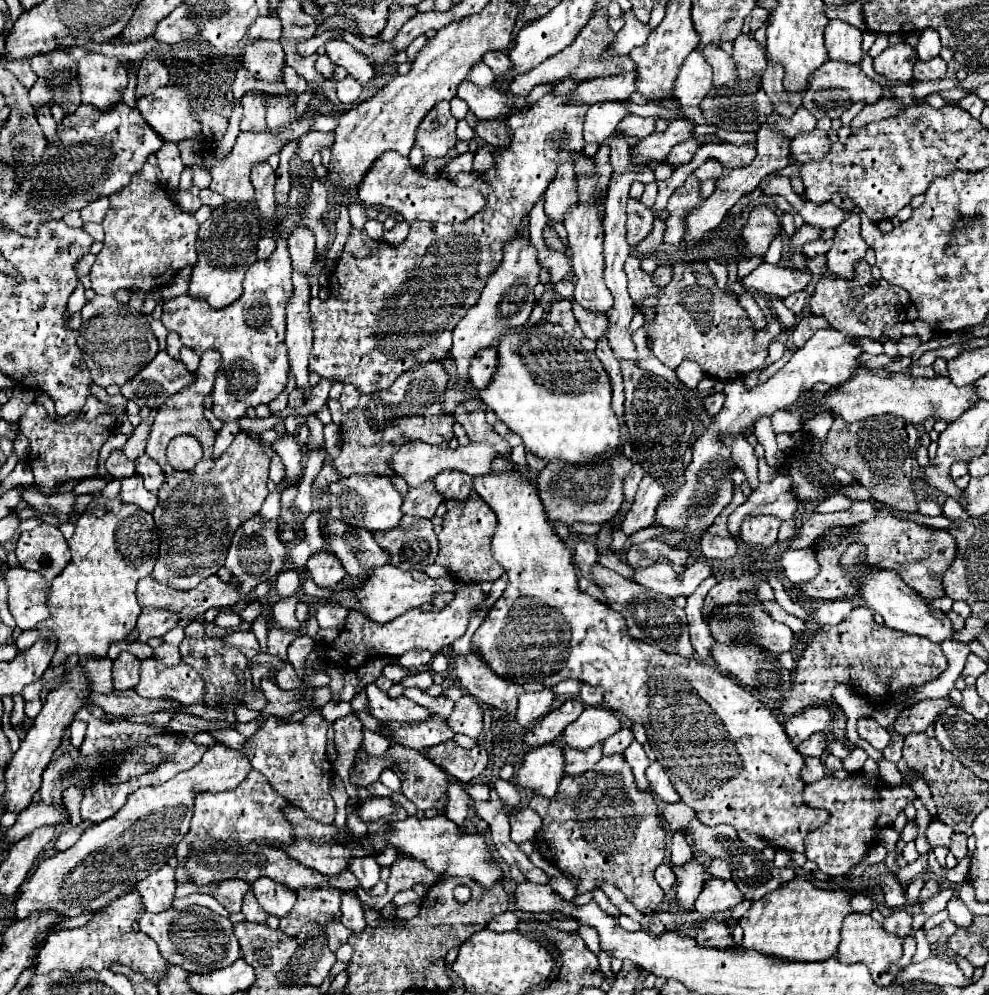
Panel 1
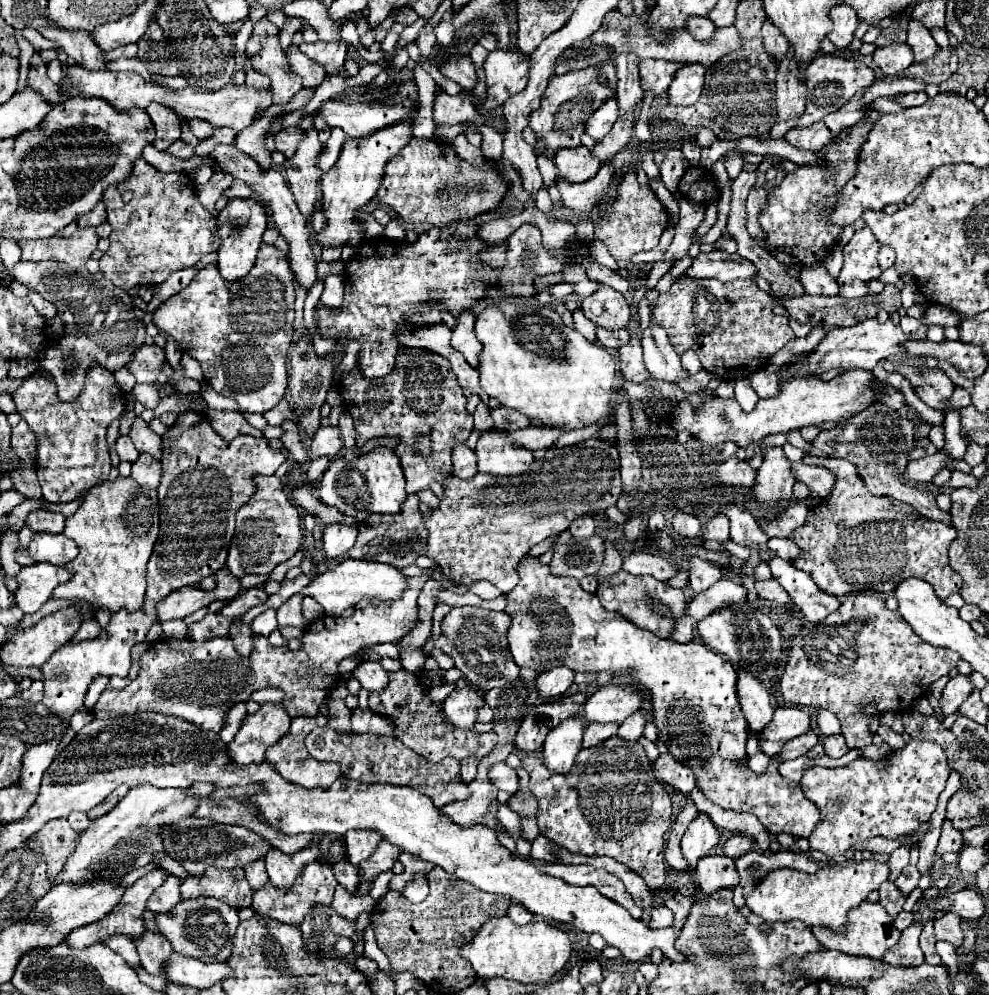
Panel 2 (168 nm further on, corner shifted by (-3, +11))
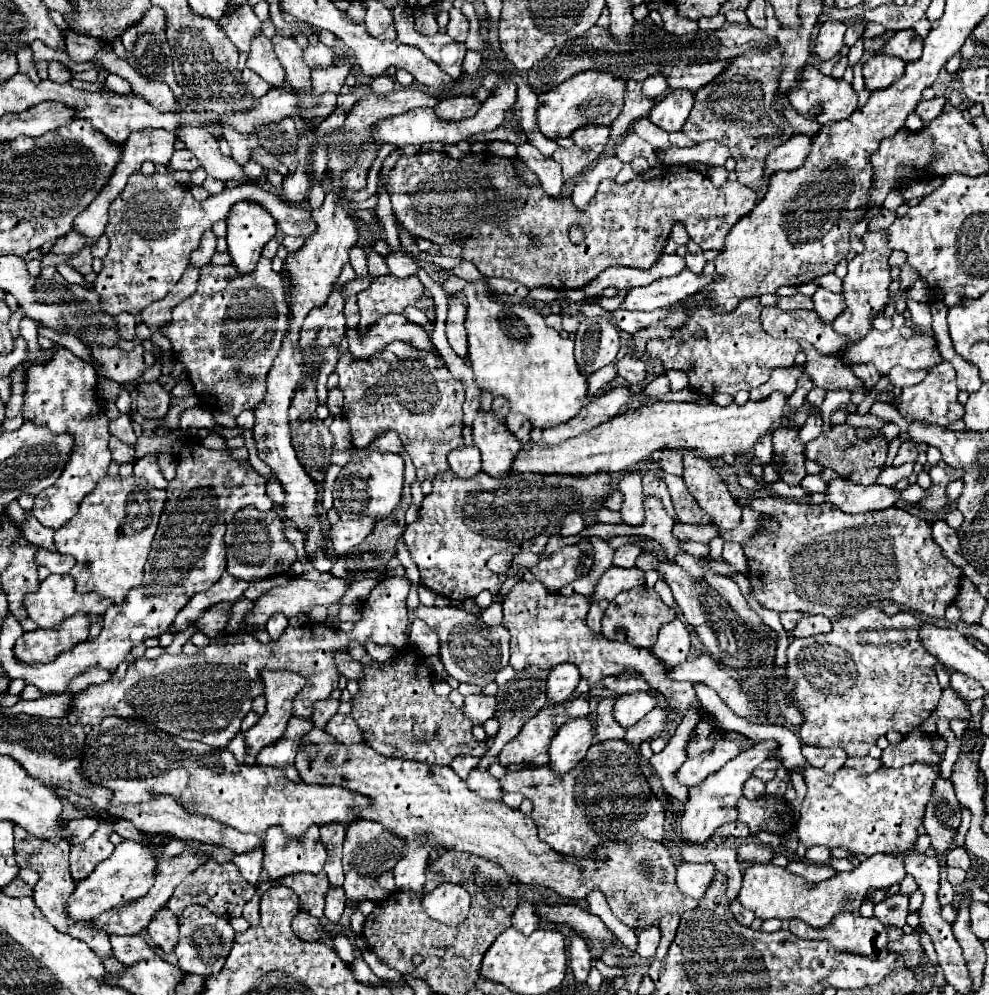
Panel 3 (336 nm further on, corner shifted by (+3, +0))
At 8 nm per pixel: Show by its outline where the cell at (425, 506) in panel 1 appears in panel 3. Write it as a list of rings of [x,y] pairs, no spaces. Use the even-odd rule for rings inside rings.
[[[393,342],[369,358],[351,358],[349,352],[341,354],[335,372],[339,374],[339,388],[345,394],[343,416],[351,426],[353,446],[367,446],[379,430],[395,430],[417,468],[419,482],[433,480],[435,474],[449,470],[447,454],[463,446],[461,406],[465,400],[465,386],[449,374],[439,354],[433,354],[433,350],[417,350],[415,346],[409,346],[409,342]]]

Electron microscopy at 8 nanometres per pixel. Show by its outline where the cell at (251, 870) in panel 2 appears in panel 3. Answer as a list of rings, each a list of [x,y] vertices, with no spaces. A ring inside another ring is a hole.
[[[263,848],[249,850],[247,854],[235,854],[235,856],[233,856],[233,862],[239,866],[241,874],[243,874],[251,884],[255,884],[255,882],[259,880],[261,860],[263,860]]]

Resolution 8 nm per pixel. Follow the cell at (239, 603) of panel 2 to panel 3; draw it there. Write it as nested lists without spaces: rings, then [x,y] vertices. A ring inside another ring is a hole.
[[[229,602],[215,604],[215,606],[207,608],[207,610],[193,622],[193,626],[197,626],[197,630],[203,632],[207,638],[215,638],[215,636],[225,628],[229,610],[231,610],[231,604],[229,604]]]

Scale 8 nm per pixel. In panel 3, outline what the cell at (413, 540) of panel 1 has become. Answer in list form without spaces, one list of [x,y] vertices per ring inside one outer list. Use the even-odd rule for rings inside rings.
[[[405,484],[405,492],[403,492],[403,498],[401,498],[401,504],[397,506],[397,510],[389,518],[377,522],[377,526],[375,526],[377,530],[373,530],[371,536],[367,536],[361,544],[357,544],[353,550],[349,550],[349,554],[341,554],[335,560],[331,574],[337,578],[343,578],[343,580],[349,580],[349,582],[361,580],[361,578],[377,578],[379,574],[385,574],[387,562],[395,556],[395,544],[403,534],[405,512],[409,506],[411,506],[411,488],[409,488],[409,484]]]

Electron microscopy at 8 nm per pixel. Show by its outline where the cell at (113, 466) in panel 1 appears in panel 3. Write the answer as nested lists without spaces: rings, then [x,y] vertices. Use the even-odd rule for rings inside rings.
[[[111,438],[109,440],[109,450],[113,454],[113,460],[117,464],[125,464],[125,462],[131,462],[133,460],[133,454],[135,454],[135,448],[133,446],[125,446],[121,440],[117,438]]]

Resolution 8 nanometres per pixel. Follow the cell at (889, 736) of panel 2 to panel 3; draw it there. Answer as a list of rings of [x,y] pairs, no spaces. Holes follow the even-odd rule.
[[[917,724],[913,730],[907,732],[907,738],[883,750],[883,758],[881,758],[883,766],[901,768],[913,762],[935,762],[939,770],[939,764],[943,762],[943,754],[935,752],[933,742],[929,738],[931,734],[921,724]]]

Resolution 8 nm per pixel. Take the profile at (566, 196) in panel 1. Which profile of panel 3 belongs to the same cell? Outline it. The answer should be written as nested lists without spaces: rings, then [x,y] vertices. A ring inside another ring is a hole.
[[[571,146],[571,148],[557,148],[553,154],[553,160],[563,166],[563,178],[571,180],[579,176],[583,170],[587,170],[599,154],[601,154],[601,148],[581,150],[579,146]]]

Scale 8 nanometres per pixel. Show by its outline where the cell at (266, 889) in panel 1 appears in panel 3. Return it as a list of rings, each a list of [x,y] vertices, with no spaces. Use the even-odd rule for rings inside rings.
[[[273,826],[273,830],[265,832],[263,844],[263,870],[271,880],[297,872],[319,874],[325,866],[327,852],[321,846],[317,826],[311,826],[305,834],[299,834],[299,838],[285,838],[285,834]]]

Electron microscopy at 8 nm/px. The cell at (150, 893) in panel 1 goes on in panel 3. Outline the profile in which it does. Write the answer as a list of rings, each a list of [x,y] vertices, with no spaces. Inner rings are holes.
[[[163,908],[157,912],[155,920],[147,926],[147,934],[151,936],[151,940],[157,948],[171,954],[173,946],[177,946],[177,938],[179,938],[179,918],[171,910]]]

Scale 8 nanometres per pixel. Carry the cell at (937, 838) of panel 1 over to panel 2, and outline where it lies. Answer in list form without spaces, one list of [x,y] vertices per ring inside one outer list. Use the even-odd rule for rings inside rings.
[[[945,819],[943,827],[941,827],[941,837],[939,837],[939,845],[937,845],[937,855],[943,855],[947,851],[959,851],[963,847],[963,837],[959,831],[955,831],[955,827],[951,827],[951,821]]]

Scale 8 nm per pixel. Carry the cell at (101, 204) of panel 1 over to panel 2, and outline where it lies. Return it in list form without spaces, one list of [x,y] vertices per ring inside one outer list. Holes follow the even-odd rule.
[[[99,201],[95,209],[91,209],[89,213],[85,213],[83,217],[79,217],[79,219],[77,219],[77,225],[79,225],[79,227],[87,227],[87,225],[97,227],[99,223],[105,223],[105,221],[107,221],[105,205],[103,205],[103,201]]]

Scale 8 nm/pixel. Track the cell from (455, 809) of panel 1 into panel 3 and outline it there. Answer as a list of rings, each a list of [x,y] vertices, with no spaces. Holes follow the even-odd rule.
[[[455,756],[451,762],[451,768],[465,780],[465,776],[477,766],[477,762],[479,762],[479,758],[475,758],[475,756]]]

